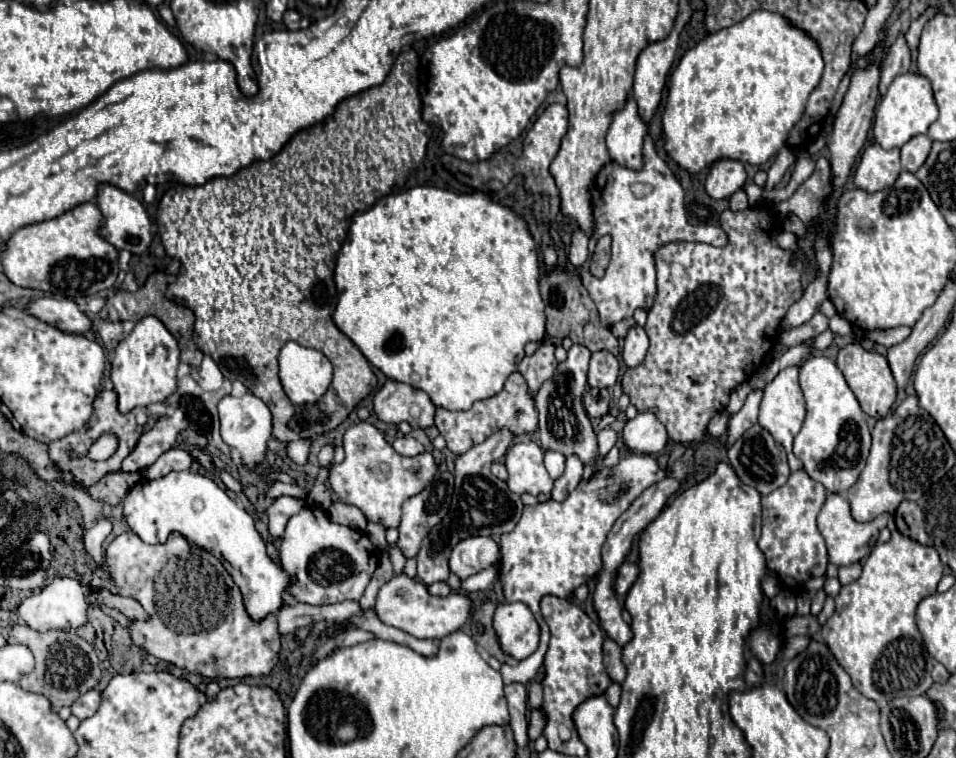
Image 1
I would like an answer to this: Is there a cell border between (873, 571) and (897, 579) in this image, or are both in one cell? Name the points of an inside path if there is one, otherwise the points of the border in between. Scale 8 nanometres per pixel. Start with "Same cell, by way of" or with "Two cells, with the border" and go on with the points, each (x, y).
Same cell, by way of (882, 581)

